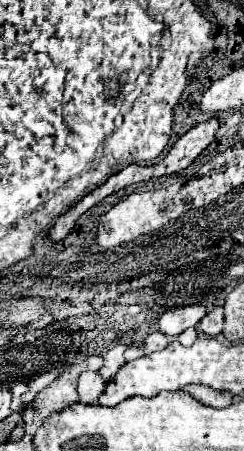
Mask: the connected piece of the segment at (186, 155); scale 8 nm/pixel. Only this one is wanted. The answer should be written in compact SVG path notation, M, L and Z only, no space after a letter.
M207 119L205 123L199 123L197 127L193 127L191 131L187 131L167 153L167 157L163 161L159 161L157 165L145 169L147 171L147 179L151 177L163 177L163 175L171 175L177 171L187 169L195 157L213 141L215 131L219 129L219 121L217 119Z

